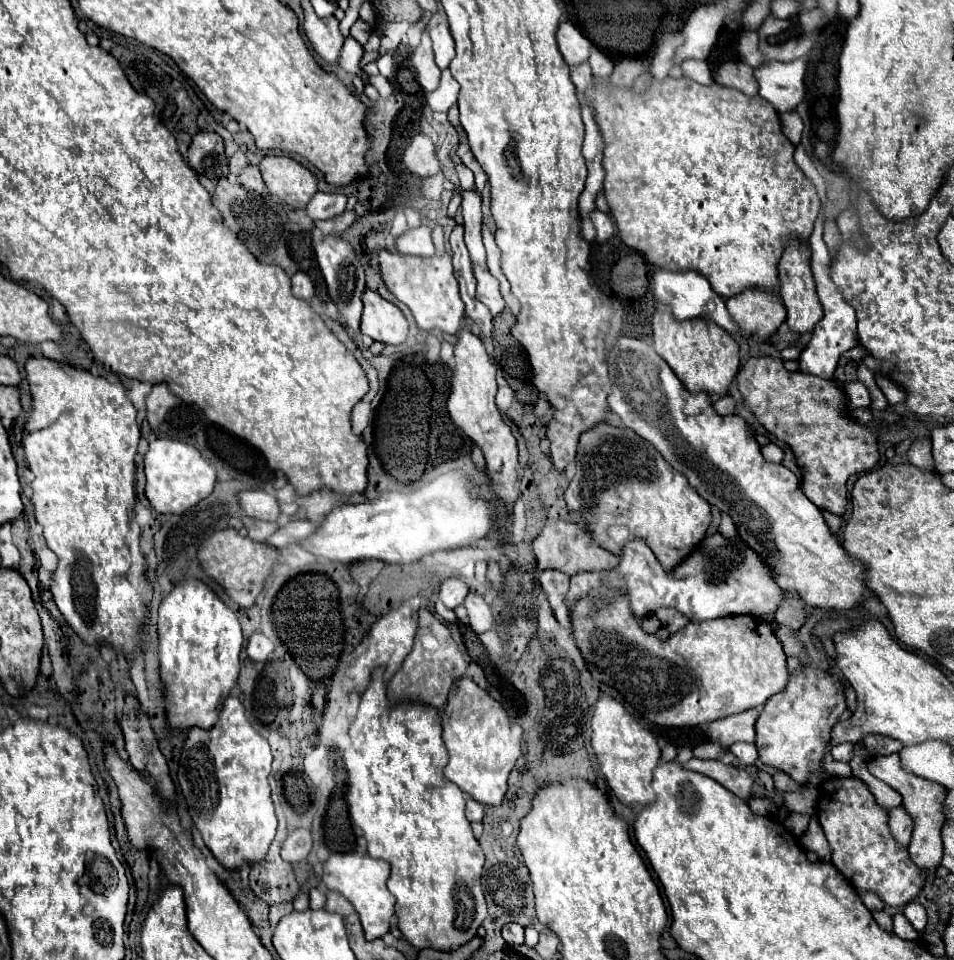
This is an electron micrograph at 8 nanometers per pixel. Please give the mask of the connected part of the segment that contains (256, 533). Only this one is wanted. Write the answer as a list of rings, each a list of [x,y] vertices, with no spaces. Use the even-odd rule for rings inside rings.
[[[243,517],[243,523],[249,529],[249,539],[259,543],[265,543],[267,537],[271,537],[279,529],[277,523],[261,523],[259,519],[249,519],[249,517]]]

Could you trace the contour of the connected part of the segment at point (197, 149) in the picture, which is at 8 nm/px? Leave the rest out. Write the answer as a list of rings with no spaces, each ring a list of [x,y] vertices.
[[[199,131],[189,145],[189,165],[197,175],[205,175],[213,181],[229,177],[229,159],[223,139],[213,131]]]

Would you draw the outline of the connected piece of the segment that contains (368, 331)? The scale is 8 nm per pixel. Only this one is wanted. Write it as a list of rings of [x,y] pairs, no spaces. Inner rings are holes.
[[[369,289],[363,295],[363,305],[361,333],[385,345],[401,345],[407,339],[407,319],[399,307]]]

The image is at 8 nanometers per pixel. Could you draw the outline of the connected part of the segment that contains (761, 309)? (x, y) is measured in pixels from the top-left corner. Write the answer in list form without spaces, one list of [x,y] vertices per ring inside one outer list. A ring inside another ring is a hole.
[[[747,289],[727,299],[725,305],[731,319],[747,335],[753,335],[753,341],[769,339],[787,317],[781,297],[777,293],[761,289]]]

